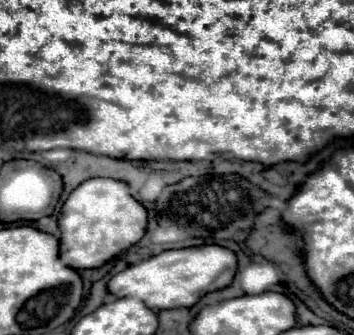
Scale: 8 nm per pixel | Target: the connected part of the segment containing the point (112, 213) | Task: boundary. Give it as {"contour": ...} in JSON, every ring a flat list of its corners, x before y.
{"contour":[[92,178,82,182,66,200,62,206,60,218,60,260,66,266,72,266,76,270,86,270,86,268,100,268,108,260,124,254,130,246,138,244,142,236,146,234,148,228,148,210,138,202,138,198,130,192,130,186,120,180,110,180,110,178]]}

